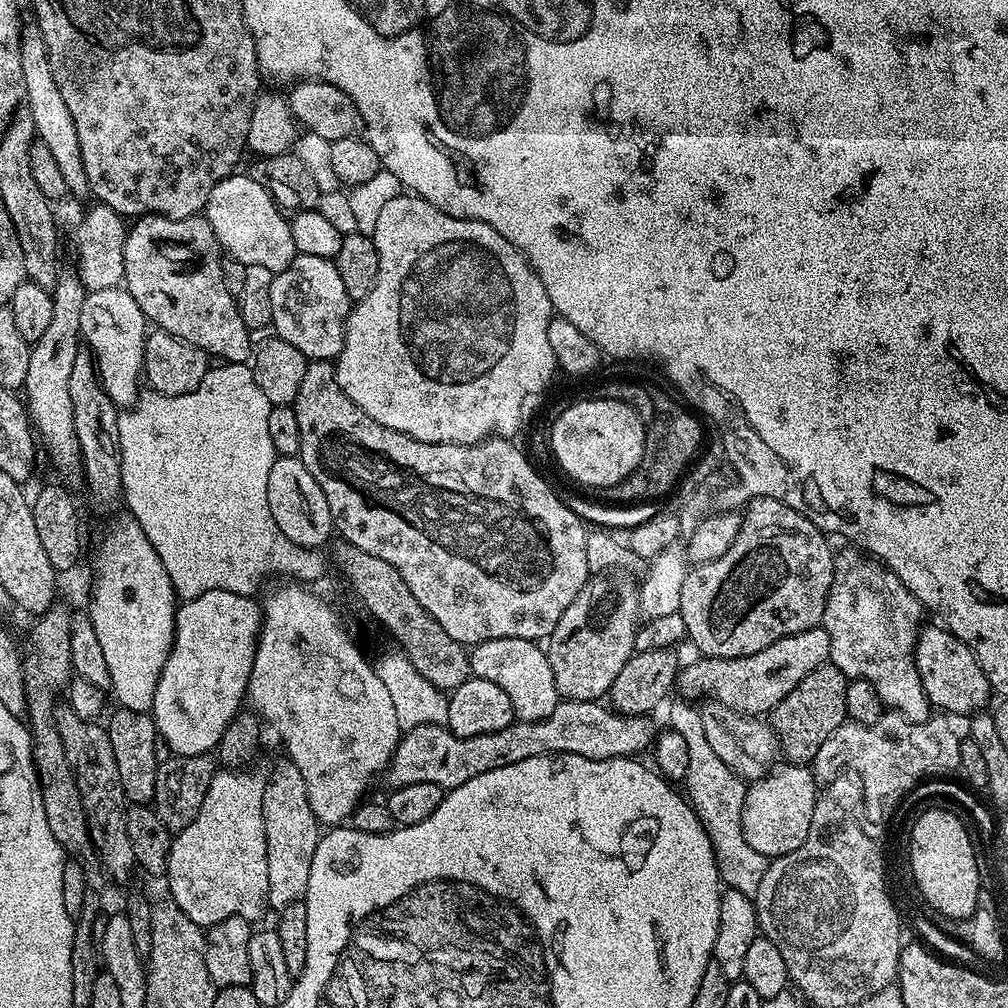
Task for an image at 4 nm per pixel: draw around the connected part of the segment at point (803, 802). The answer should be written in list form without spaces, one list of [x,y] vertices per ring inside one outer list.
[[[791,762],[781,765],[781,768],[773,767],[767,776],[747,785],[741,810],[742,834],[746,842],[758,854],[769,858],[790,854],[806,842],[810,834],[810,818],[814,818],[814,806],[818,799],[818,780],[811,767]]]

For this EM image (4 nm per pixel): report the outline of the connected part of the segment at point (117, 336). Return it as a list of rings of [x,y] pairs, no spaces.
[[[111,288],[88,292],[82,302],[80,334],[83,343],[98,357],[103,365],[99,369],[103,388],[117,406],[129,405],[138,395],[136,383],[142,380],[146,321],[138,302],[128,293],[127,288]]]

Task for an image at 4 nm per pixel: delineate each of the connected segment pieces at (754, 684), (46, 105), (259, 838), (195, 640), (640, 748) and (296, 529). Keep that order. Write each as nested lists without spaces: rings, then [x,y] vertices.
[[[817,626],[778,642],[770,642],[770,646],[766,646],[766,650],[758,650],[758,654],[729,660],[706,656],[696,658],[693,664],[685,663],[678,677],[678,692],[689,702],[711,698],[722,701],[735,712],[759,717],[771,713],[772,708],[778,706],[778,702],[782,702],[782,698],[786,698],[786,694],[790,694],[790,690],[794,690],[794,686],[798,686],[806,674],[810,674],[810,670],[818,670],[818,666],[829,663],[829,660],[830,636],[823,626]]]
[[[35,22],[23,25],[21,50],[23,79],[26,82],[35,135],[39,143],[44,144],[46,150],[50,150],[50,154],[56,159],[62,178],[66,178],[69,193],[87,193],[88,179],[86,178],[86,166],[82,166],[82,150],[78,146],[78,129],[74,126],[74,118],[70,118],[70,110],[62,98],[62,93],[58,91],[58,82],[54,82],[54,70],[50,70],[46,42],[42,38],[40,27]]]
[[[244,770],[217,771],[198,814],[194,814],[194,822],[173,835],[168,855],[167,895],[190,922],[205,930],[231,916],[257,922],[269,911],[268,847],[262,814],[268,781],[263,771],[240,771]]]
[[[210,590],[177,607],[174,642],[166,666],[162,666],[150,713],[159,739],[168,743],[169,753],[211,753],[232,717],[241,711],[262,623],[261,605],[254,601],[252,596]]]
[[[565,700],[550,714],[550,718],[541,720],[516,720],[502,730],[494,730],[490,734],[478,734],[470,738],[462,738],[454,734],[443,724],[430,726],[414,726],[401,735],[398,746],[392,755],[386,769],[389,789],[410,786],[414,782],[434,782],[434,786],[442,789],[457,788],[462,782],[470,782],[478,774],[486,774],[486,770],[498,770],[498,766],[510,766],[514,762],[522,762],[526,758],[535,756],[555,756],[557,752],[578,754],[582,758],[605,760],[606,758],[639,757],[639,752],[647,753],[653,747],[658,735],[658,728],[652,725],[653,717],[647,716],[622,716],[611,707],[605,706],[600,700]]]
[[[277,456],[274,466],[270,466],[270,478],[266,478],[266,498],[270,502],[270,514],[274,514],[274,522],[278,522],[278,530],[286,534],[290,542],[320,550],[333,539],[334,525],[326,494],[322,494],[322,486],[314,482],[314,474],[306,470],[299,456]]]

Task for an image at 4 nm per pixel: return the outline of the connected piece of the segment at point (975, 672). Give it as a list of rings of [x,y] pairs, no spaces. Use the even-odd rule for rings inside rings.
[[[943,626],[936,628],[921,627],[916,640],[916,669],[922,682],[922,690],[933,705],[944,712],[953,712],[956,716],[971,717],[987,709],[988,696],[993,695],[988,684],[988,675],[978,666],[978,658],[953,632]]]

